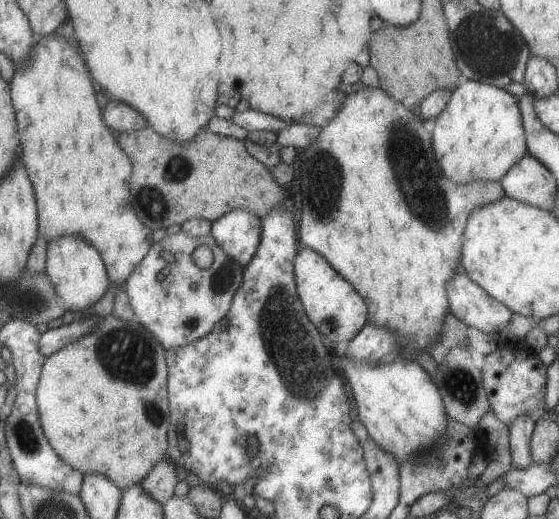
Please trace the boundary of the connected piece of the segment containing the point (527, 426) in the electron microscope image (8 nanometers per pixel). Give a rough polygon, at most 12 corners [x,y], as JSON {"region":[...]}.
{"region":[[516,417],[510,428],[512,464],[531,464],[530,441],[536,422]]}

